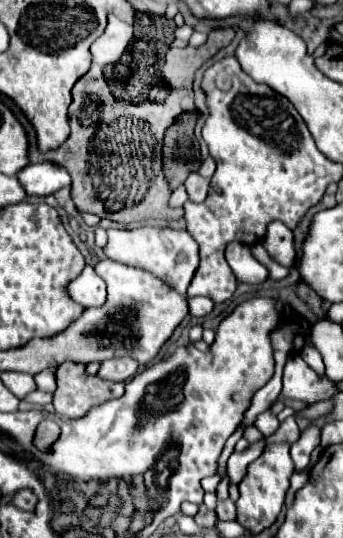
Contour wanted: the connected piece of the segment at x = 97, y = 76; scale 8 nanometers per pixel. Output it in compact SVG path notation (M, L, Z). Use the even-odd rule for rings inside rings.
M217 28L209 34L207 42L201 48L171 48L165 56L165 64L161 72L165 72L165 80L171 88L169 96L161 104L145 102L145 104L127 104L117 102L111 96L111 90L103 78L103 72L97 64L89 68L85 76L81 76L73 88L73 102L69 106L69 124L71 134L69 138L55 150L43 154L43 160L55 162L63 168L67 168L73 184L71 184L71 200L79 212L97 214L99 218L107 218L121 224L131 222L145 222L145 220L179 220L183 216L183 208L169 208L169 184L165 182L163 170L161 170L161 144L163 144L163 132L171 122L185 110L193 110L193 74L197 68L203 66L205 60L215 56L221 48L225 48L233 40L235 32L231 28Z

